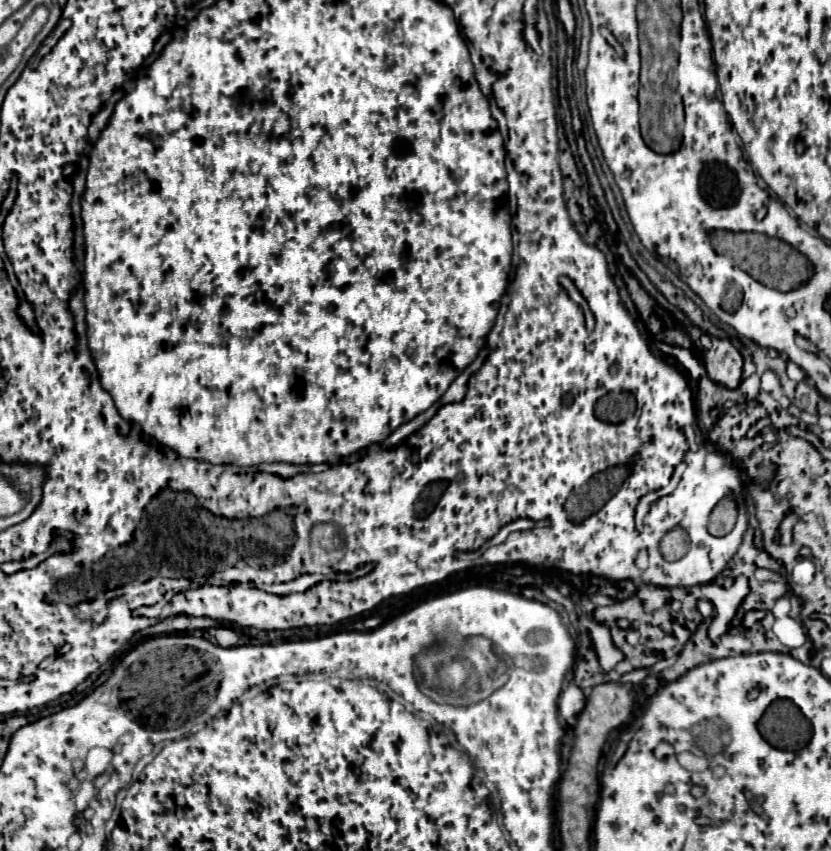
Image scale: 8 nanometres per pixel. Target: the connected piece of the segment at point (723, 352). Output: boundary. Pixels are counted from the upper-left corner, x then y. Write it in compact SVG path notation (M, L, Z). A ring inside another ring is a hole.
M712 339L712 347L704 351L704 367L712 381L736 389L742 381L742 355L728 339Z

